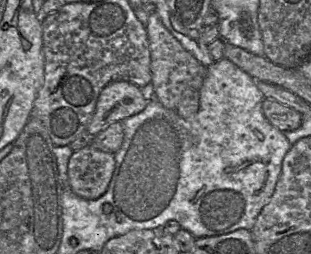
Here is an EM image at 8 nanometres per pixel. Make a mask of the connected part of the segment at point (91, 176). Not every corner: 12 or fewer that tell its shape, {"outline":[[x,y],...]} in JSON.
{"outline":[[87,145],[68,161],[70,189],[95,200],[108,189],[114,154]]}

